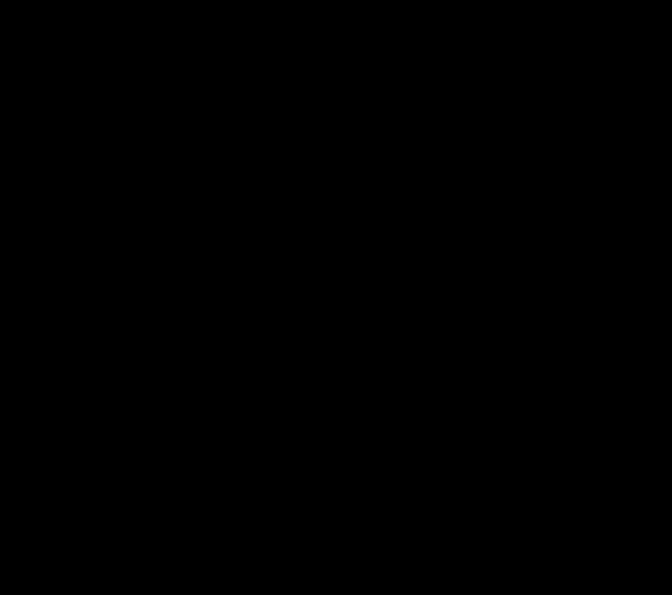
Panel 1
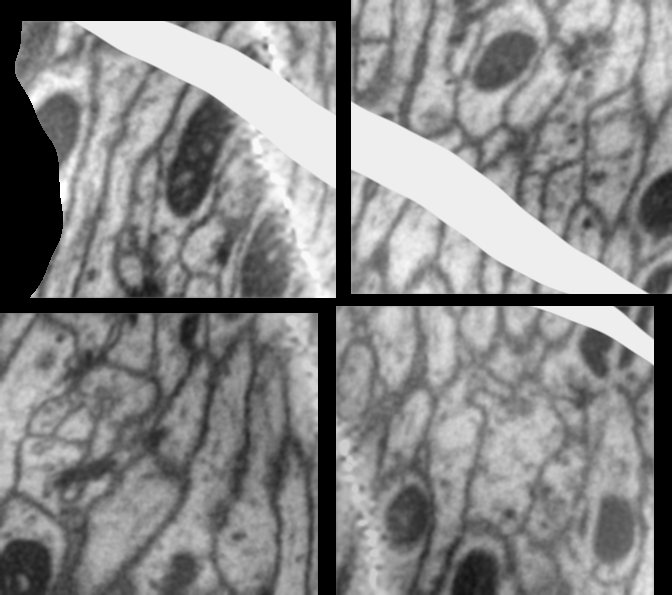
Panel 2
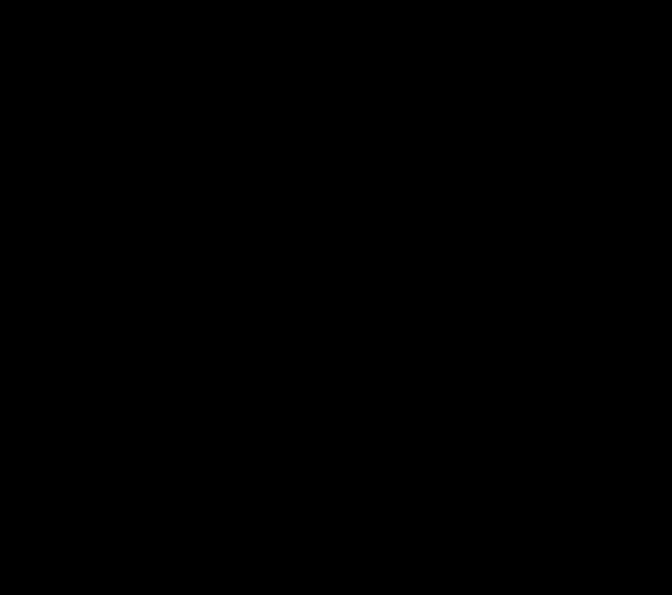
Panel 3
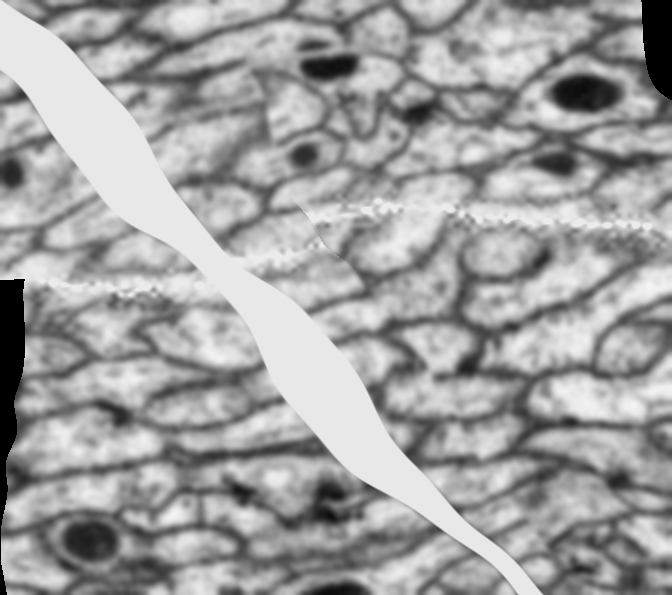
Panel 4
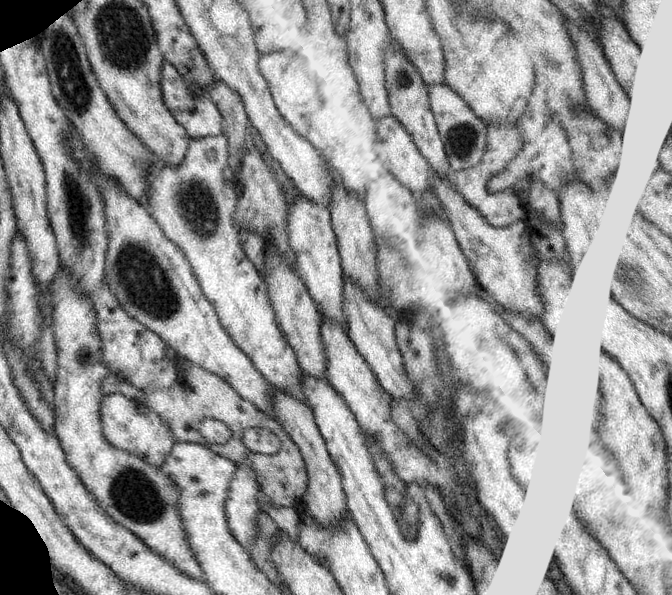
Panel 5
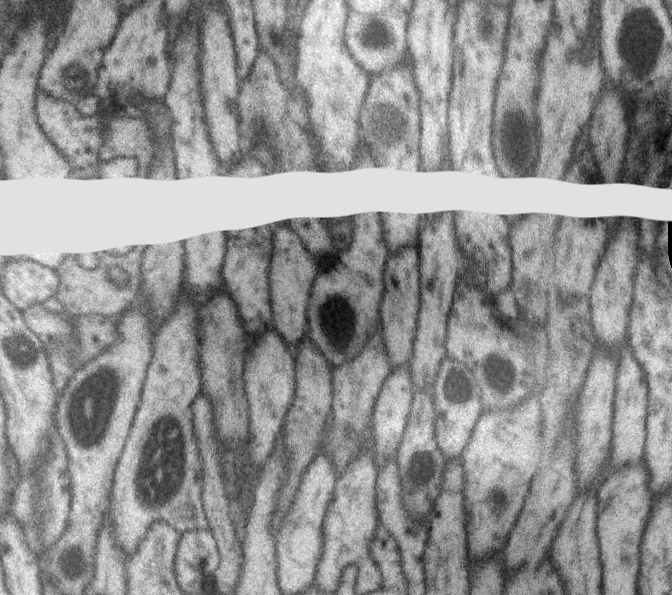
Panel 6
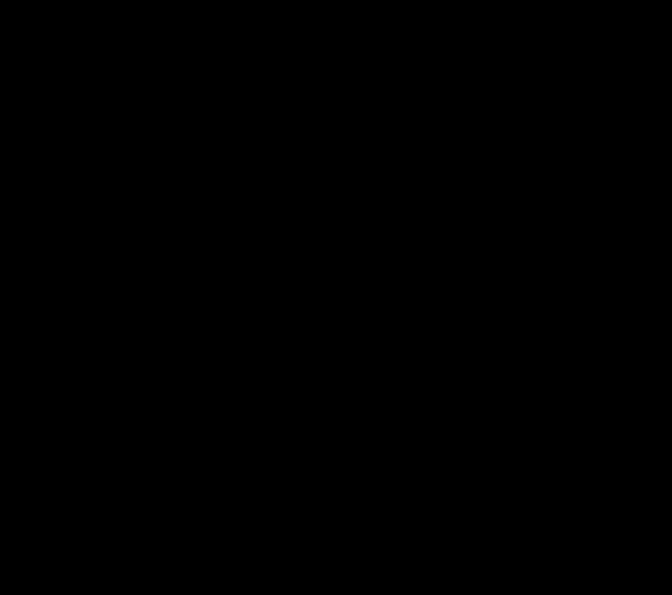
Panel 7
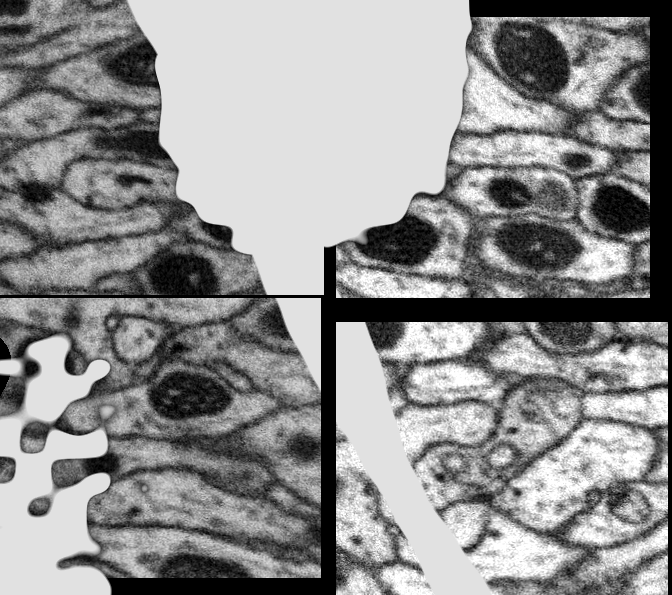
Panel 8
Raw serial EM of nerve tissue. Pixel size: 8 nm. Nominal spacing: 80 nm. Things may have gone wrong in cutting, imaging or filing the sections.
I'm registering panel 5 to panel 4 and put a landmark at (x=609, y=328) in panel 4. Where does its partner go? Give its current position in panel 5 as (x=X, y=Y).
(x=421, y=492)

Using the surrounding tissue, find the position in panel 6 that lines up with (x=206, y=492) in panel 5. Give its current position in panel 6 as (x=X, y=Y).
(x=36, y=141)

